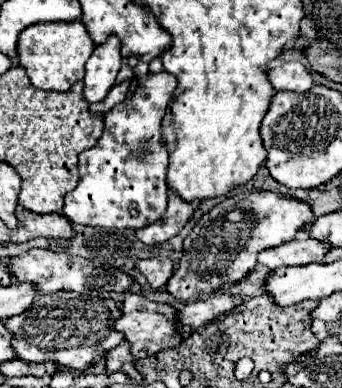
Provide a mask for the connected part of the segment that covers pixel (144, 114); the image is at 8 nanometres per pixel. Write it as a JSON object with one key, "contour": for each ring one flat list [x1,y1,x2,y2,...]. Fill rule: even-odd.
{"contour":[[165,70,157,74,149,72,141,78,131,80,131,88,127,90,125,100,105,114,103,136,97,140,93,148,79,154,79,184,73,192,65,196,65,206,63,206,63,214,71,222,87,224,87,226,101,226,109,230,117,230,117,228,139,230,163,216,167,208,167,192,169,192,167,190,169,186,165,184,169,150,161,138,163,134,161,122,177,84,179,84,177,78]]}

